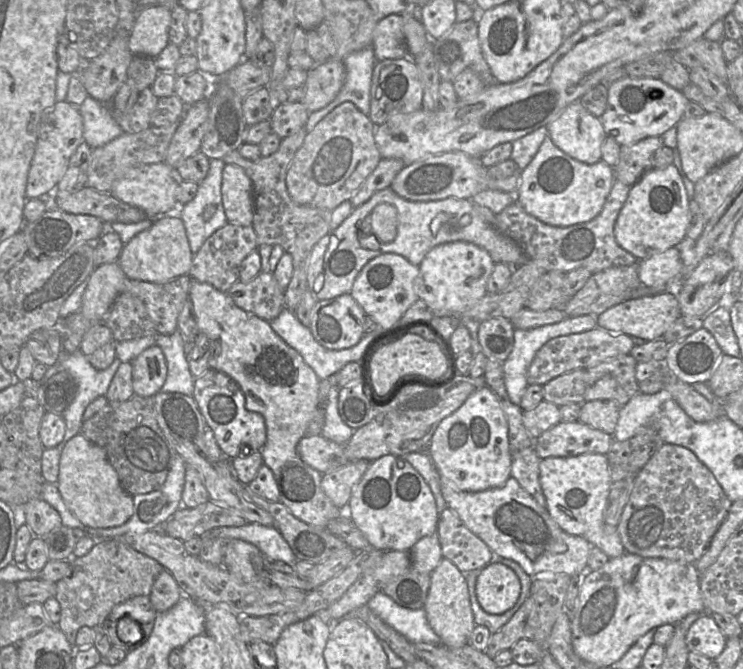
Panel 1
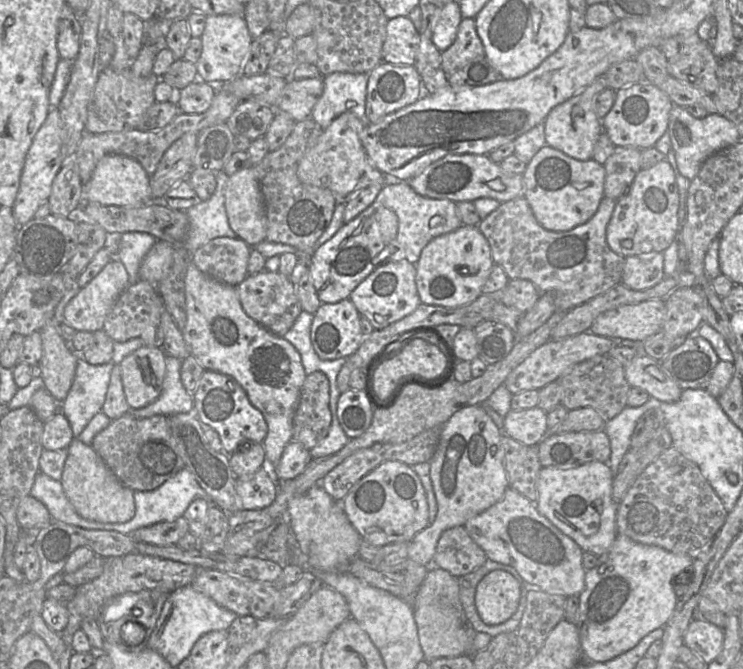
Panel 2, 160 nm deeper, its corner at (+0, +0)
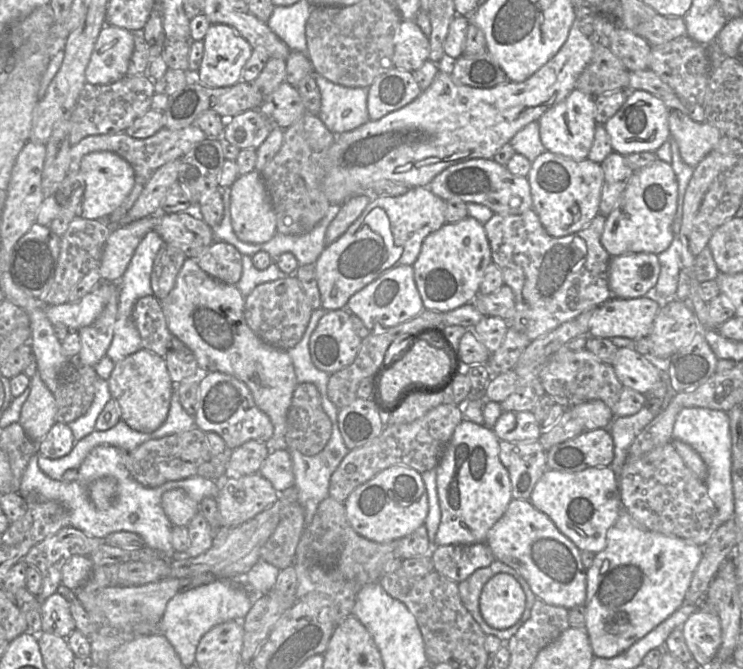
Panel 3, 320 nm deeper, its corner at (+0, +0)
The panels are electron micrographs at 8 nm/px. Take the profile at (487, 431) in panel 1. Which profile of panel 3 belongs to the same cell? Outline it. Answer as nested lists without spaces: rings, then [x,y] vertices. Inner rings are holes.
[[[462,420],[456,426],[436,467],[441,522],[433,546],[483,543],[490,529],[505,513],[513,498],[509,473],[499,459],[499,442],[493,429],[484,425]]]

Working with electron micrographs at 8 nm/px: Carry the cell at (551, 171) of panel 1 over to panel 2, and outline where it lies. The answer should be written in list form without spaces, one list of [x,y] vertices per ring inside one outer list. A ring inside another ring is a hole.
[[[543,146],[526,165],[523,173],[523,196],[529,203],[538,223],[550,231],[568,231],[586,223],[597,212],[604,197],[605,168],[593,159],[586,161],[569,157],[560,150]]]

